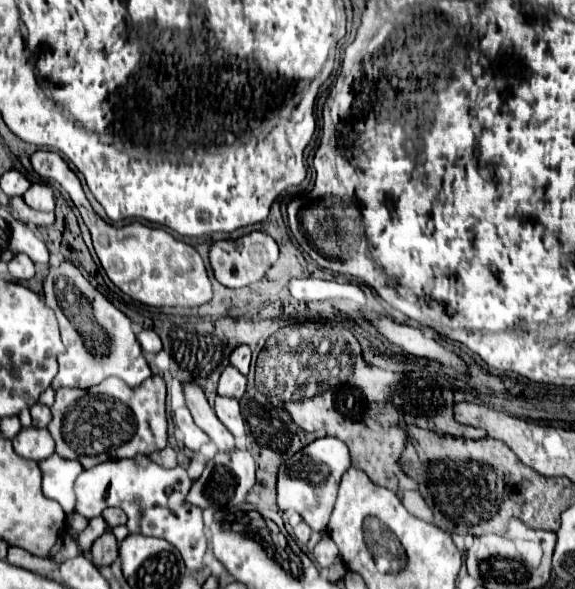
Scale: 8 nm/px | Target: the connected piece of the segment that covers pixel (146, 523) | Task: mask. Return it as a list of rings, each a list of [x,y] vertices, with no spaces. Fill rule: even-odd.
[[[135,455],[133,459],[107,461],[107,463],[101,463],[99,467],[85,469],[79,475],[79,479],[75,481],[75,493],[77,493],[75,511],[85,515],[87,519],[93,519],[93,517],[99,517],[103,513],[103,509],[107,509],[107,507],[119,507],[129,517],[129,521],[127,521],[129,533],[141,533],[141,535],[153,535],[153,537],[167,539],[181,551],[181,557],[183,557],[187,569],[199,571],[203,565],[203,555],[207,551],[207,537],[205,537],[201,509],[187,501],[189,489],[191,489],[191,479],[187,477],[187,471],[183,467],[163,469],[161,465],[153,463],[147,455]]]

